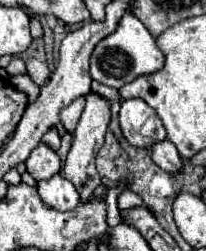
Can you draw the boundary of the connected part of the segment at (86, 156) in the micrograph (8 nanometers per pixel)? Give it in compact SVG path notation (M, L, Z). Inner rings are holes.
M88 94L86 96L86 108L82 112L82 118L78 122L78 128L74 132L74 142L72 142L72 148L68 152L68 158L66 158L66 164L62 168L62 176L66 176L78 190L80 194L80 200L82 202L88 202L94 188L100 184L100 176L96 172L96 166L94 166L94 158L98 154L98 150L102 148L104 144L104 136L108 132L108 124L110 124L110 100L98 96L98 94Z

